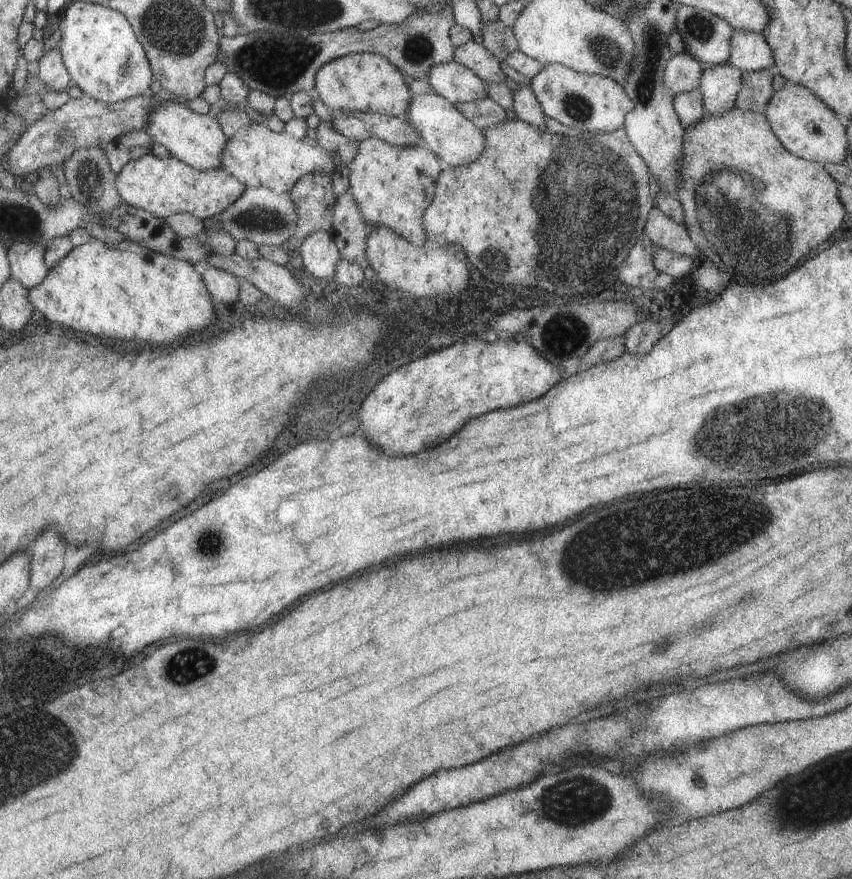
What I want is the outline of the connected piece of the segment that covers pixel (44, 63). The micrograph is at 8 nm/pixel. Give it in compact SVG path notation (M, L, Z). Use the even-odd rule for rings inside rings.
M59 47L48 50L39 60L38 74L45 86L50 86L58 93L67 89L70 84L70 73L63 63Z

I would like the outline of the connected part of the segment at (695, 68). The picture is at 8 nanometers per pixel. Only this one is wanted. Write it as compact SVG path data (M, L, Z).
M686 50L674 54L664 70L664 86L670 94L690 92L701 86L704 64Z

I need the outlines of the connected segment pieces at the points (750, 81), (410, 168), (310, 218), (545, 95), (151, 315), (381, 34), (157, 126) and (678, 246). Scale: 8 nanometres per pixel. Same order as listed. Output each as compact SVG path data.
M775 70L742 71L740 92L735 106L740 110L752 110L756 114L764 114L770 98L774 96L772 79Z
M372 137L360 141L350 168L350 192L358 204L362 218L371 226L388 226L414 246L426 245L423 214L432 204L440 173L445 165L427 146L392 146Z
M324 172L304 174L295 182L290 196L298 210L298 224L294 236L286 244L288 250L299 247L312 232L333 228L334 205L338 197L333 189L332 175Z
M548 63L531 78L531 88L546 116L558 120L569 131L610 133L625 124L625 116L634 108L623 85L598 74L584 74L560 63Z
M92 239L74 247L44 278L38 286L28 289L29 300L48 320L86 332L92 336L106 336L126 342L148 344L176 344L186 336L200 332L214 324L214 304L210 299L204 279L193 263L164 256L148 250L129 239L105 241Z
M436 2L420 5L420 8L410 14L404 22L400 24L381 24L369 31L361 31L356 27L350 27L344 30L338 30L331 33L312 34L306 38L293 36L280 36L279 34L270 34L270 32L251 32L242 35L235 35L231 31L218 40L218 54L224 54L224 59L217 61L228 68L228 72L234 72L250 90L257 90L263 94L277 98L289 98L300 92L313 93L315 88L315 76L318 70L348 54L356 53L376 53L388 58L394 66L397 66L403 75L411 78L428 78L430 68L436 64L446 64L455 60L455 46L452 44L450 29L455 25L451 2Z
M164 100L160 106L156 106L148 116L146 128L142 130L146 130L152 136L154 145L166 148L180 162L199 171L220 167L220 156L229 140L216 118L212 118L210 114L203 115L195 112L186 102L177 100Z
M656 205L649 212L645 226L645 236L657 246L666 250L672 250L676 254L695 258L700 251L690 238L685 224L678 224L672 218L668 218Z

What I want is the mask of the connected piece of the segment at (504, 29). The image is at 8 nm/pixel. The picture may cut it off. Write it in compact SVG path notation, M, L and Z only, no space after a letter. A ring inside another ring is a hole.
M500 18L496 21L481 22L481 34L484 48L499 61L506 60L508 54L519 49L513 28L506 26Z

